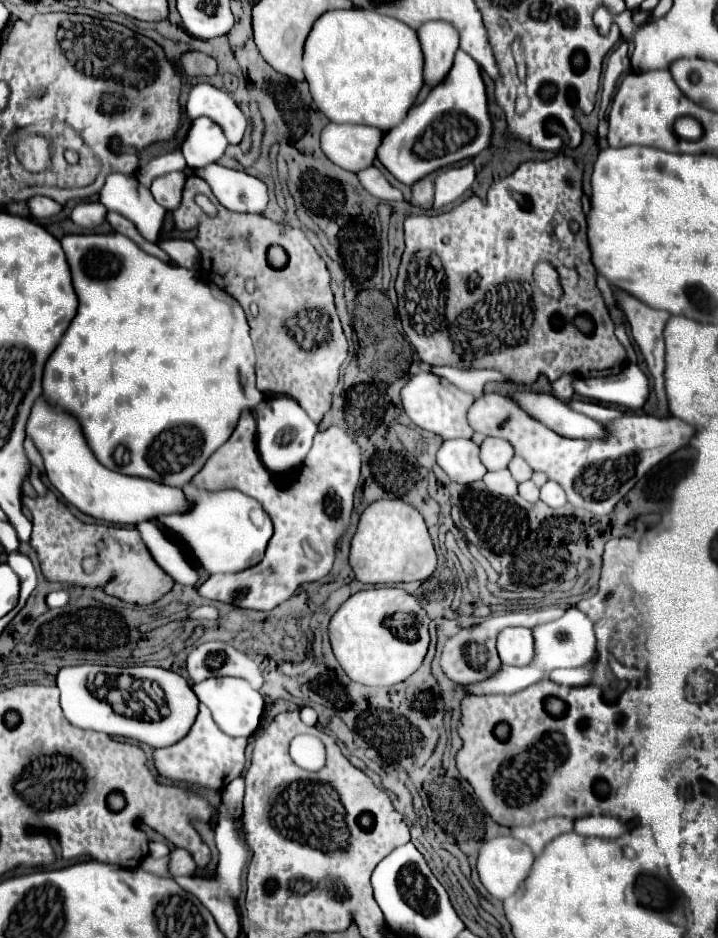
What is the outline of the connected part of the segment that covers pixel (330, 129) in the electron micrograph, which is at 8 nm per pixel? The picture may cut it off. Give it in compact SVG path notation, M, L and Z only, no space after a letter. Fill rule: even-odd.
M329 123L321 133L321 149L333 163L357 173L373 165L381 139L383 131L369 125Z

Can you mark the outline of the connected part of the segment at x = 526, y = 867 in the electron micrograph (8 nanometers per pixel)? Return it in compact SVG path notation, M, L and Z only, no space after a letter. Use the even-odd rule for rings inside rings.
M495 837L495 839L483 843L483 847L479 851L479 859L477 859L477 871L479 871L481 883L485 885L485 889L495 899L505 901L515 891L519 891L519 887L523 887L533 863L535 863L535 853L525 843L521 843L519 839L513 839L513 837Z

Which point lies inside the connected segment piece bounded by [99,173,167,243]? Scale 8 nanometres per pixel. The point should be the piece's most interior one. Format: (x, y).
(120, 193)

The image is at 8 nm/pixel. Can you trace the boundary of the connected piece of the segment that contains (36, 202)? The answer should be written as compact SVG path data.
M31 197L31 199L27 199L27 205L31 207L31 215L35 219L45 219L45 217L57 215L61 211L61 205L49 197Z

